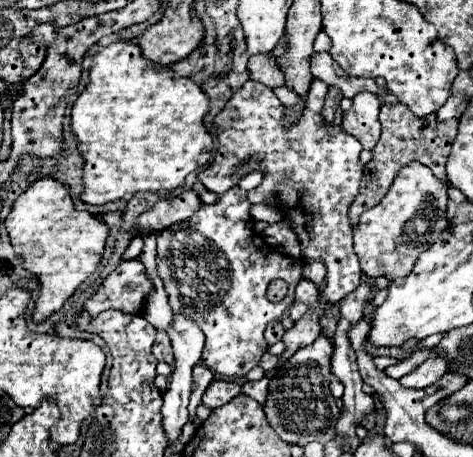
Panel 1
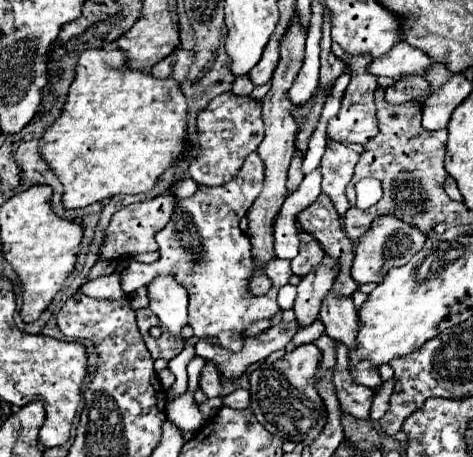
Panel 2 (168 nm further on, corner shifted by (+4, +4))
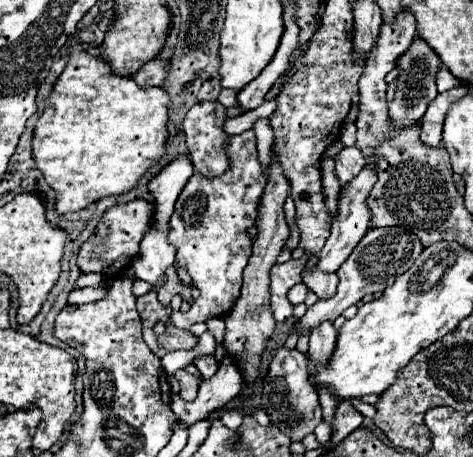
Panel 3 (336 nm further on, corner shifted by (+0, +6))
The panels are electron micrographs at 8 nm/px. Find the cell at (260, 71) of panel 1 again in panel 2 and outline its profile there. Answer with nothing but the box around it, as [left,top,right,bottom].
[230,78,254,96]

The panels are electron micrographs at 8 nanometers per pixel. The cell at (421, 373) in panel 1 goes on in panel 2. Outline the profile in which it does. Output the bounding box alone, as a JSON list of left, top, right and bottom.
[370,380,394,420]

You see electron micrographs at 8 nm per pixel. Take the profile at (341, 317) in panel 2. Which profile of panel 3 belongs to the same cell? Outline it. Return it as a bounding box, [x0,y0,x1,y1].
[302,268,338,300]

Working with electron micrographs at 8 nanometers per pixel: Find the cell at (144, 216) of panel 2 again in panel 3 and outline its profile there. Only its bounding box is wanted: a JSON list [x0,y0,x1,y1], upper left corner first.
[78,200,154,278]

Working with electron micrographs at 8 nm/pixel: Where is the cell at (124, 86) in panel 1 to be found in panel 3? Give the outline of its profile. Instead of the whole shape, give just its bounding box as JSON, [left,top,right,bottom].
[32,50,170,214]

